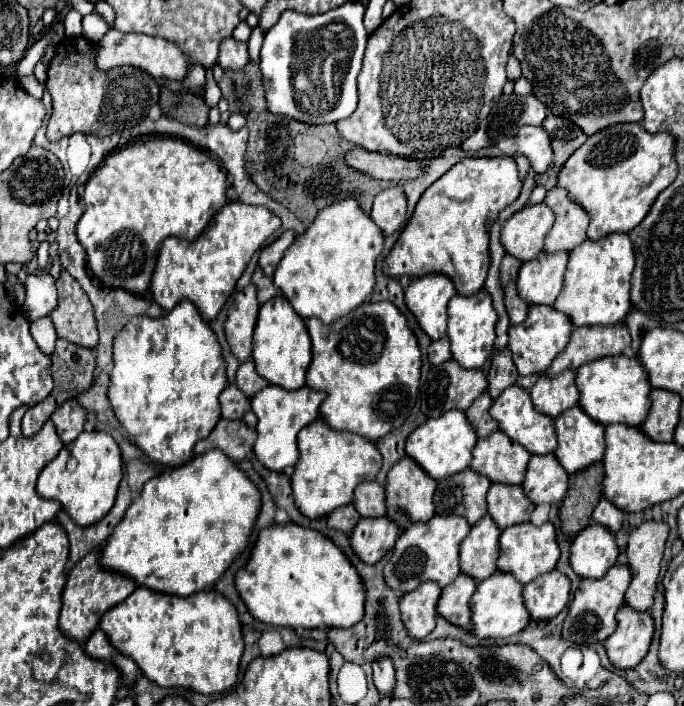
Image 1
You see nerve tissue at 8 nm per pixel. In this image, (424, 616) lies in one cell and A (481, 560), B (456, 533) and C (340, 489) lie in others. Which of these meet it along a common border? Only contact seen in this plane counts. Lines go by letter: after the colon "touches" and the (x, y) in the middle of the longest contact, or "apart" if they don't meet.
A: apart
B: touches (422, 583)
C: apart

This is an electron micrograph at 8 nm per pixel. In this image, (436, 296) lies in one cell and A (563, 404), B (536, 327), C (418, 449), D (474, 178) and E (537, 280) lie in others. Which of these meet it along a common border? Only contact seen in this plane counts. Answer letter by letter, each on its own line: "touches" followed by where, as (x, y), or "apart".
A: apart
B: apart
C: apart
D: touches (440, 273)
E: apart

